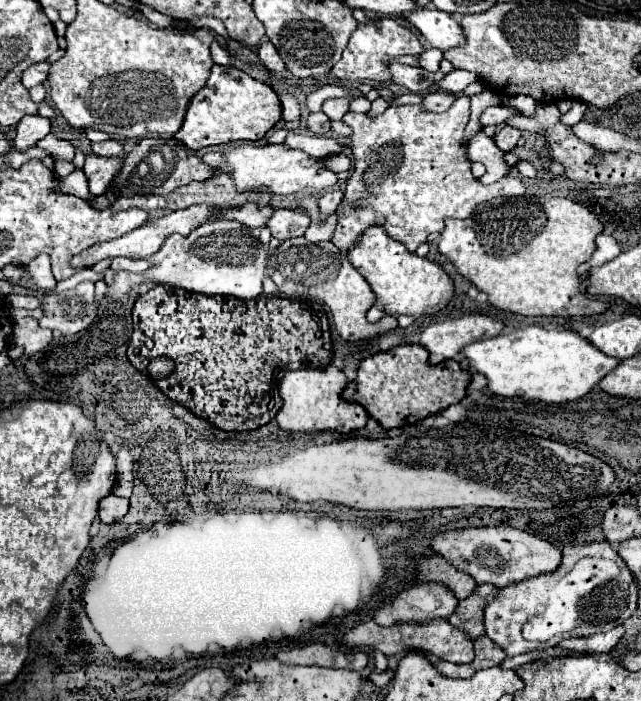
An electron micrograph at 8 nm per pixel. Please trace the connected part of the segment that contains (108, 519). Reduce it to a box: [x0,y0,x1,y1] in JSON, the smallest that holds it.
[98,495,128,523]

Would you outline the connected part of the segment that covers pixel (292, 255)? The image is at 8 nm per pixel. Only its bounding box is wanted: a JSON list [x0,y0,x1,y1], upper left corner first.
[268,239,398,341]

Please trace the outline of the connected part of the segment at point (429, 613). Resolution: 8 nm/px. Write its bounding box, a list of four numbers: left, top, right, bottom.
[374,583,458,627]

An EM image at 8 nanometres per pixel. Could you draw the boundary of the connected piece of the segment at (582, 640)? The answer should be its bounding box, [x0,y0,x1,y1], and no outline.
[558,625,624,655]

